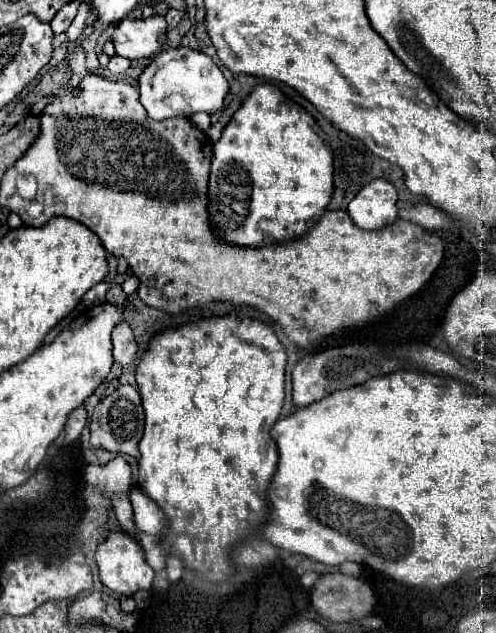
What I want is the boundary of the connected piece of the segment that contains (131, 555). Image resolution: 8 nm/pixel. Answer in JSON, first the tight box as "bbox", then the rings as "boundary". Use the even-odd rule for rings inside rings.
{"bbox":[95,532,155,598],"boundary":[[[111,532],[107,536],[107,540],[103,544],[99,544],[95,558],[97,558],[97,566],[99,566],[99,580],[111,592],[117,592],[117,594],[129,598],[129,596],[137,594],[139,590],[151,590],[151,582],[153,582],[155,572],[145,562],[141,546],[131,536],[127,536],[123,532]]]}

